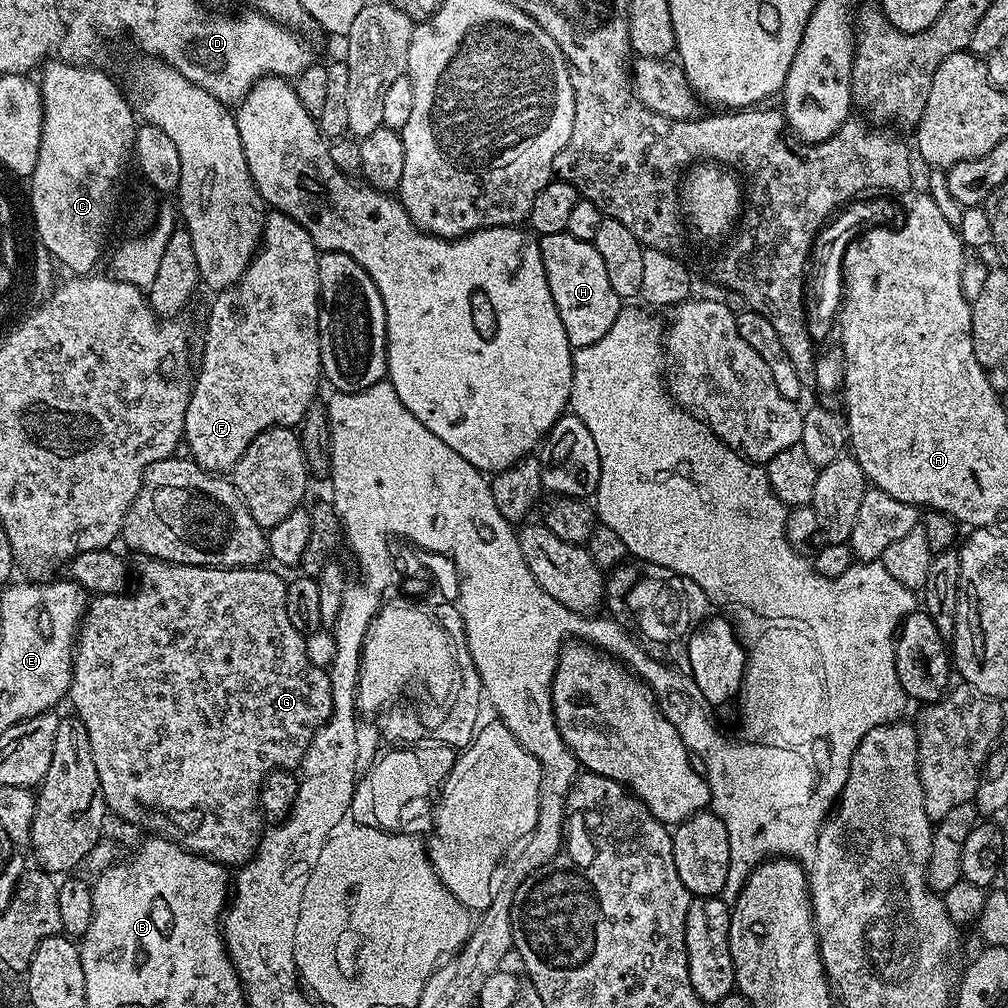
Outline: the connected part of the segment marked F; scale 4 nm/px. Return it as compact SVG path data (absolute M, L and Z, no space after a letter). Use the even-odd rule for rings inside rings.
M275 210L267 213L264 221L264 234L260 251L250 262L250 266L238 277L235 284L217 291L216 301L208 312L208 325L204 328L204 357L199 357L198 371L194 376L192 396L184 411L184 439L189 444L189 454L195 460L196 465L205 468L207 472L217 474L231 473L232 467L246 454L246 446L258 438L268 428L291 428L304 423L304 416L308 409L313 407L316 391L322 385L322 373L320 371L320 331L318 330L318 318L320 317L320 279L318 278L318 262L320 261L316 244L310 238L310 234L294 218Z

